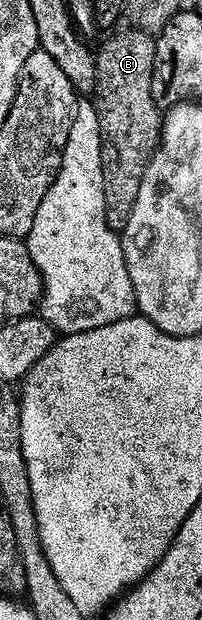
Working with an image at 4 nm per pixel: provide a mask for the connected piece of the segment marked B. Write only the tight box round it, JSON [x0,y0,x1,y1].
[97,27,164,231]

